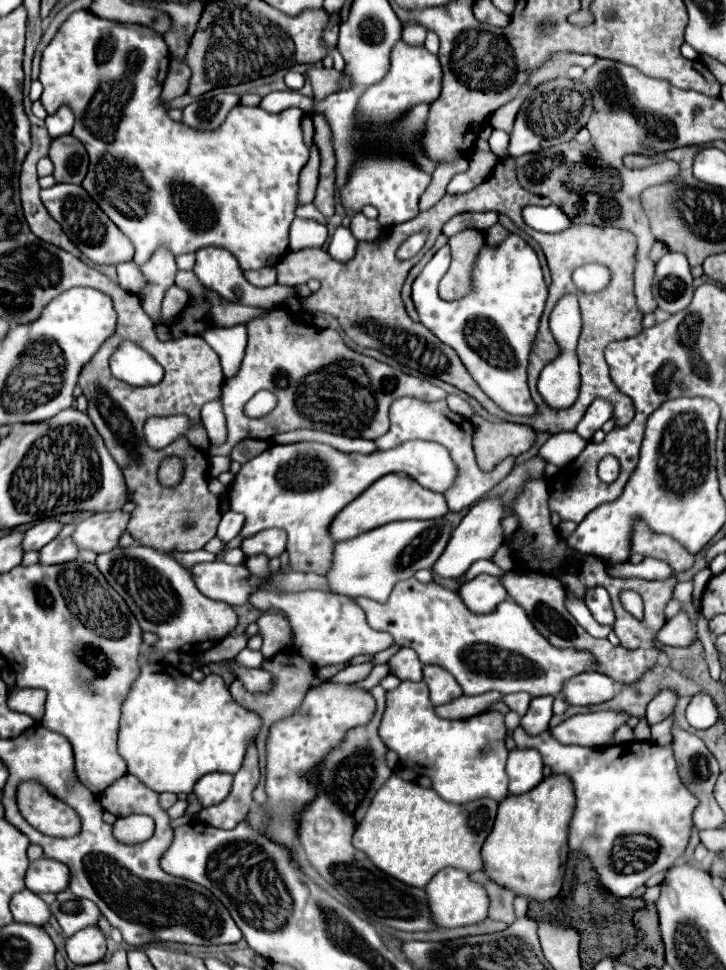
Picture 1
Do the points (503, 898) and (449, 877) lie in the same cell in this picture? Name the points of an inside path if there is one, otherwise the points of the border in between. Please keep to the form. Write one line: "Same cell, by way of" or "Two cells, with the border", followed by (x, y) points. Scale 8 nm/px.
Two cells, with the border (470, 875), (471, 879), (474, 879), (476, 882), (483, 883), (483, 887), (487, 890), (487, 893), (489, 894), (490, 903), (488, 918)

